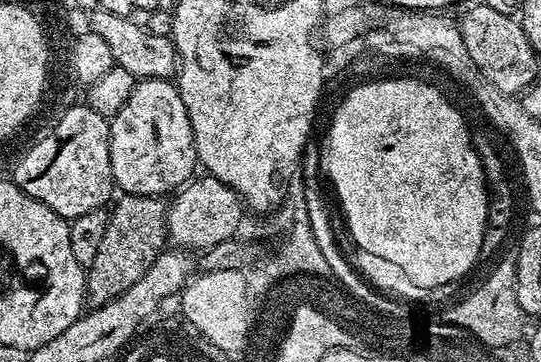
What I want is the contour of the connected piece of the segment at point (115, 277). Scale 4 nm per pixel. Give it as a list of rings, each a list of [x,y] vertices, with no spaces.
[[[123,195],[118,205],[109,209],[108,230],[104,230],[104,238],[96,249],[96,258],[85,269],[86,300],[91,305],[107,304],[128,290],[156,262],[158,253],[167,247],[165,199],[156,196]]]

